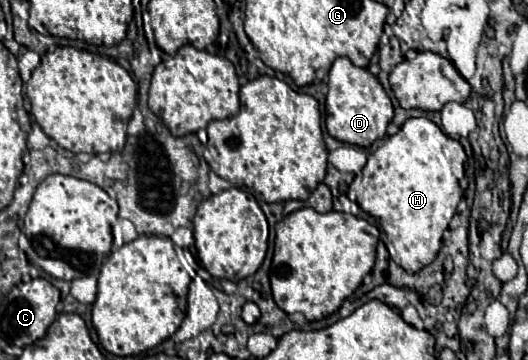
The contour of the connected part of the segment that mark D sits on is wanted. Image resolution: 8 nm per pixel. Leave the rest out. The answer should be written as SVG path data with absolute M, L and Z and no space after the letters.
M337 58L331 66L327 86L325 126L335 140L369 148L373 142L385 138L387 124L393 118L393 106L379 80L367 68L355 66L349 58Z

